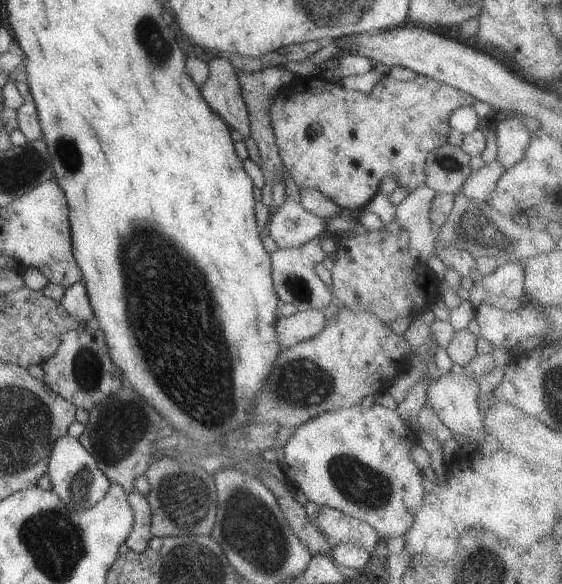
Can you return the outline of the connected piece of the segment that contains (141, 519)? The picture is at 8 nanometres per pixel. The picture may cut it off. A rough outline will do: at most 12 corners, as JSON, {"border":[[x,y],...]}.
{"border":[[134,489],[127,494],[133,524],[124,543],[144,553],[152,536],[151,509]]}

